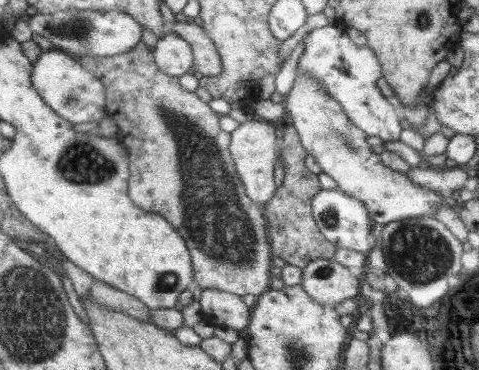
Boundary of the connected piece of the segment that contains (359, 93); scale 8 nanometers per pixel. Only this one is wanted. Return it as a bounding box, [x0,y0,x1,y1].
[297,25,402,142]

